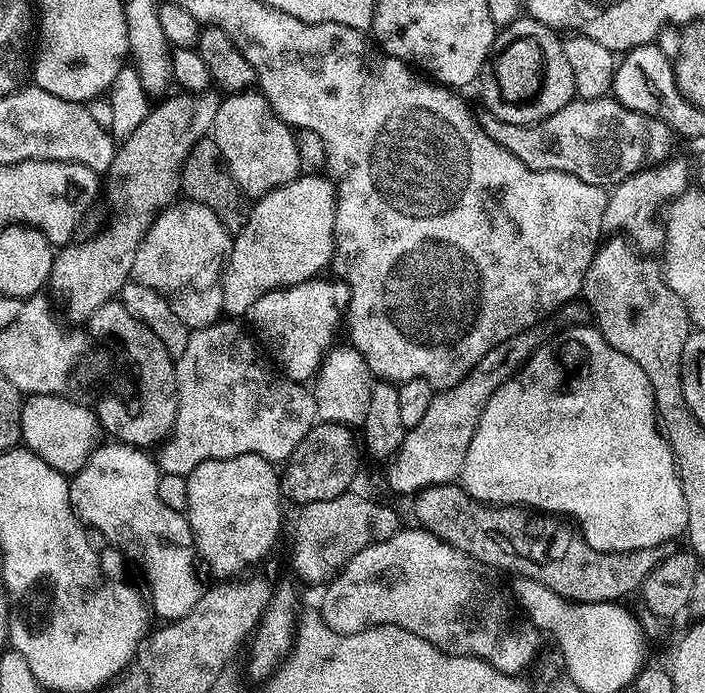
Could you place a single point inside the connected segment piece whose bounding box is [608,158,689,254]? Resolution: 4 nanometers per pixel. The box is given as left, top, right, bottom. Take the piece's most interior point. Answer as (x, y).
(644, 196)

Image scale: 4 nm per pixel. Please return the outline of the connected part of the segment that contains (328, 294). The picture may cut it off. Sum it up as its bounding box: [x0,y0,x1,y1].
[251,278,348,382]

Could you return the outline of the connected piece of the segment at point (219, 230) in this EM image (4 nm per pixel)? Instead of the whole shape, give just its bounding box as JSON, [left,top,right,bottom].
[131,203,233,330]

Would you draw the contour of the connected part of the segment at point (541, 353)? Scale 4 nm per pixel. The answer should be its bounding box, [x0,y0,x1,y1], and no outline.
[458,326,688,552]

